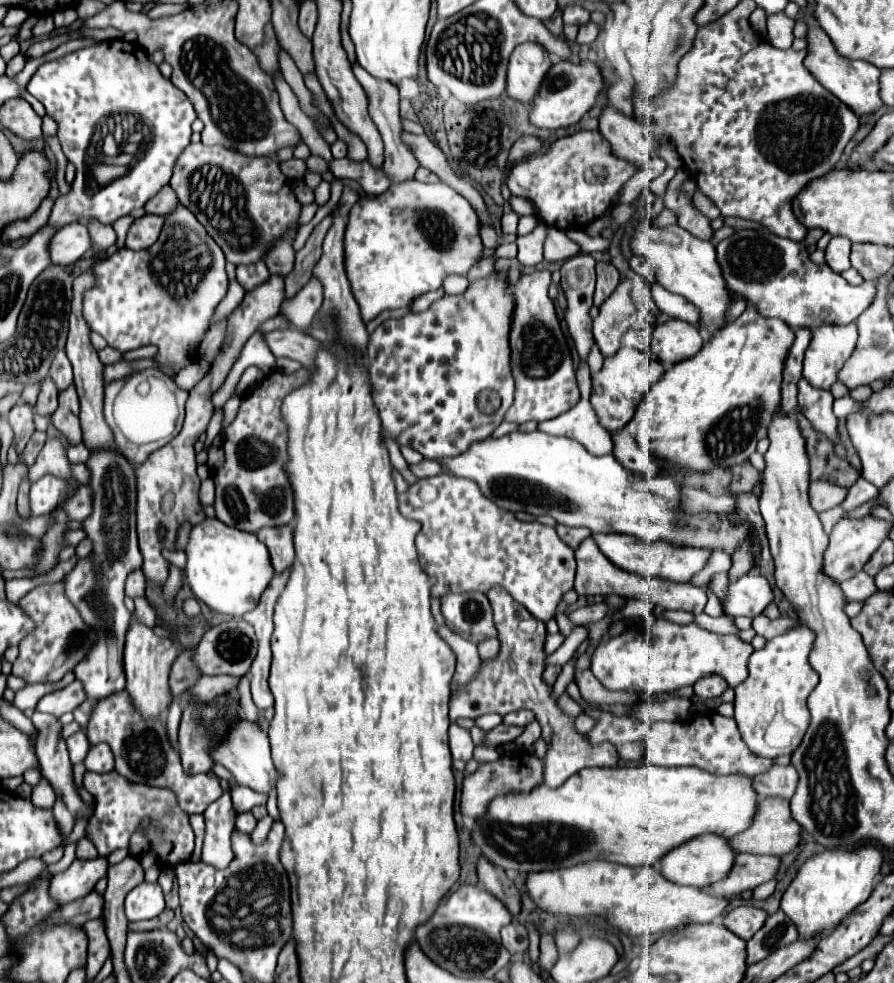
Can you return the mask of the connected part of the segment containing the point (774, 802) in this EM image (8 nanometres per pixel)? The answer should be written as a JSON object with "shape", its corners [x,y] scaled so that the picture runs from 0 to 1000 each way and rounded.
{"shape":[[[855,811],[855,813],[848,813],[846,831],[841,833],[841,839],[832,843],[832,847],[826,847],[823,851],[814,854],[814,858],[819,860],[819,864],[823,864],[823,868],[872,872],[877,868],[884,868],[895,858],[895,847],[897,847],[897,841],[884,829],[884,815],[875,811]]]}

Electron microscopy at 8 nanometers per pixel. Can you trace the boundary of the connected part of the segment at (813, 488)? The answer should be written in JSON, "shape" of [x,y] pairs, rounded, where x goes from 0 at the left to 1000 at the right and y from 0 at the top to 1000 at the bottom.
{"shape":[[[908,489],[904,504],[906,504],[906,512],[913,520],[924,520],[924,518],[940,514],[946,508],[949,495],[931,493],[928,489]]]}

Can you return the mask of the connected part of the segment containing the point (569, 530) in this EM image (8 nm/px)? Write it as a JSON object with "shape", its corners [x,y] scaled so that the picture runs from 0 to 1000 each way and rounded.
{"shape":[[[622,534],[622,540],[626,544],[626,548],[638,556],[644,558],[649,554],[649,550],[653,550],[660,540],[658,538],[642,538],[642,536],[633,536],[633,534]]]}

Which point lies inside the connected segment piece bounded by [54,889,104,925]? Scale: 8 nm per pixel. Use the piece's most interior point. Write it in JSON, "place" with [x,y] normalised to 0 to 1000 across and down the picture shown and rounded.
{"place":[87,928]}

